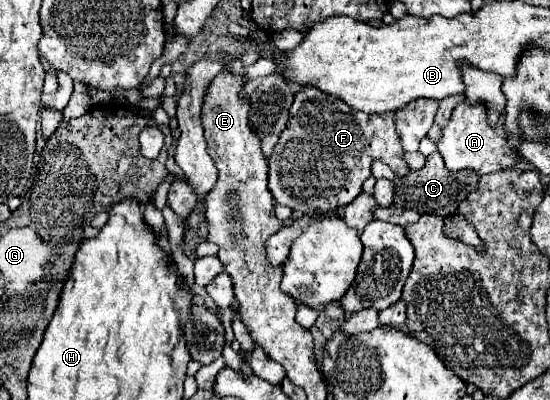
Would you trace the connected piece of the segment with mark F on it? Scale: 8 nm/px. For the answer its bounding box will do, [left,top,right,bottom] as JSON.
[268,88,410,214]

